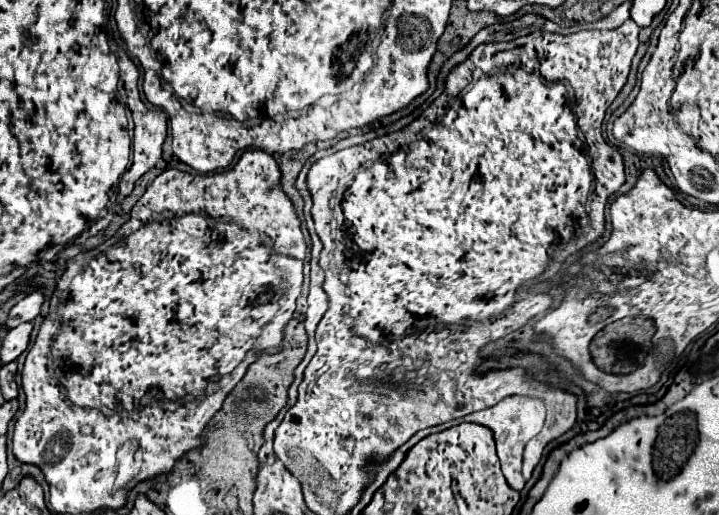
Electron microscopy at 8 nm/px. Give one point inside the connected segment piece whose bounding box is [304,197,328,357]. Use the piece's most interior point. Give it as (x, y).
(317, 301)

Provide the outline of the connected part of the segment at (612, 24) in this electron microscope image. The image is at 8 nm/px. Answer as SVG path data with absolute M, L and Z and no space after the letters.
M626 1L626 3L622 3L618 9L614 9L608 17L604 17L604 19L600 19L600 21L594 21L594 23L590 23L590 25L584 25L584 27L590 27L590 29L616 29L616 27L620 27L626 19L628 19L628 15L630 15L630 1Z

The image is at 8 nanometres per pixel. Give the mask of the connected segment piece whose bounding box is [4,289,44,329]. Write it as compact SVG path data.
M36 289L36 291L30 293L28 297L24 297L18 305L14 305L14 307L10 309L10 315L8 315L6 323L4 323L4 329L14 329L14 327L18 327L20 323L32 321L32 319L40 313L42 301L44 301L44 297L42 297L42 291L40 291L40 289Z

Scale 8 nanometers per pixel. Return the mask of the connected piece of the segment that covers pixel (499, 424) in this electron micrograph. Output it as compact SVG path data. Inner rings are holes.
M508 397L490 409L482 409L478 413L470 413L464 417L464 421L468 421L468 423L478 423L492 431L496 451L498 451L498 457L502 463L502 473L514 491L522 491L522 487L526 483L526 479L522 477L522 451L524 451L526 443L542 431L544 415L546 415L546 409L540 399Z

